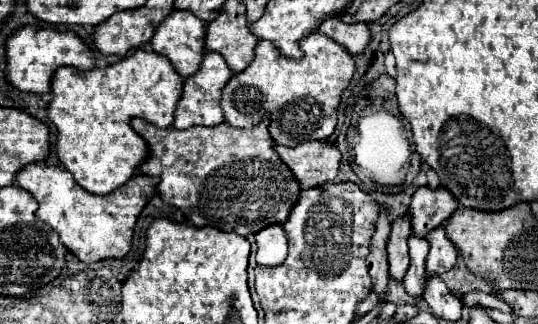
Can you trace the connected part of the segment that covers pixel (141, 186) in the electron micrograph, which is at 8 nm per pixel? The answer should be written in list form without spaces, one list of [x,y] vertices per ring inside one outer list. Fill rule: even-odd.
[[[32,163],[16,173],[16,183],[32,193],[40,205],[36,219],[50,225],[60,235],[62,245],[86,265],[108,257],[124,257],[130,251],[136,217],[154,195],[158,181],[160,179],[156,177],[138,173],[130,177],[122,187],[106,195],[92,195],[84,191],[64,167],[46,167],[45,164]]]

